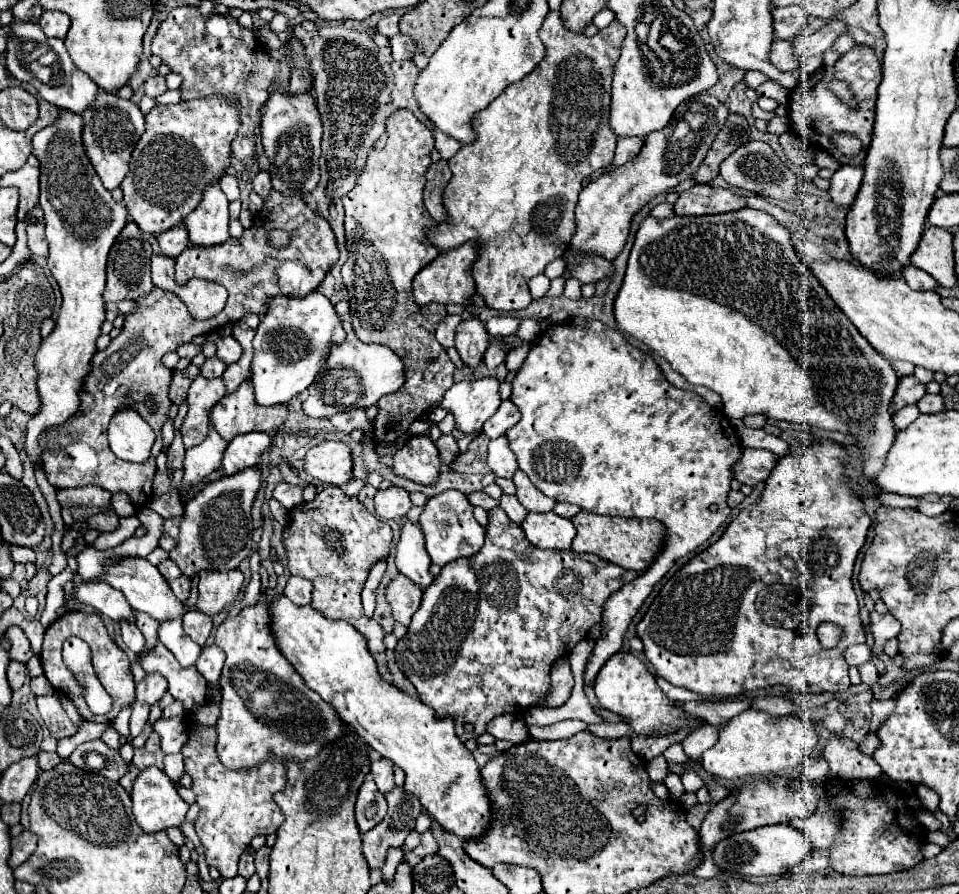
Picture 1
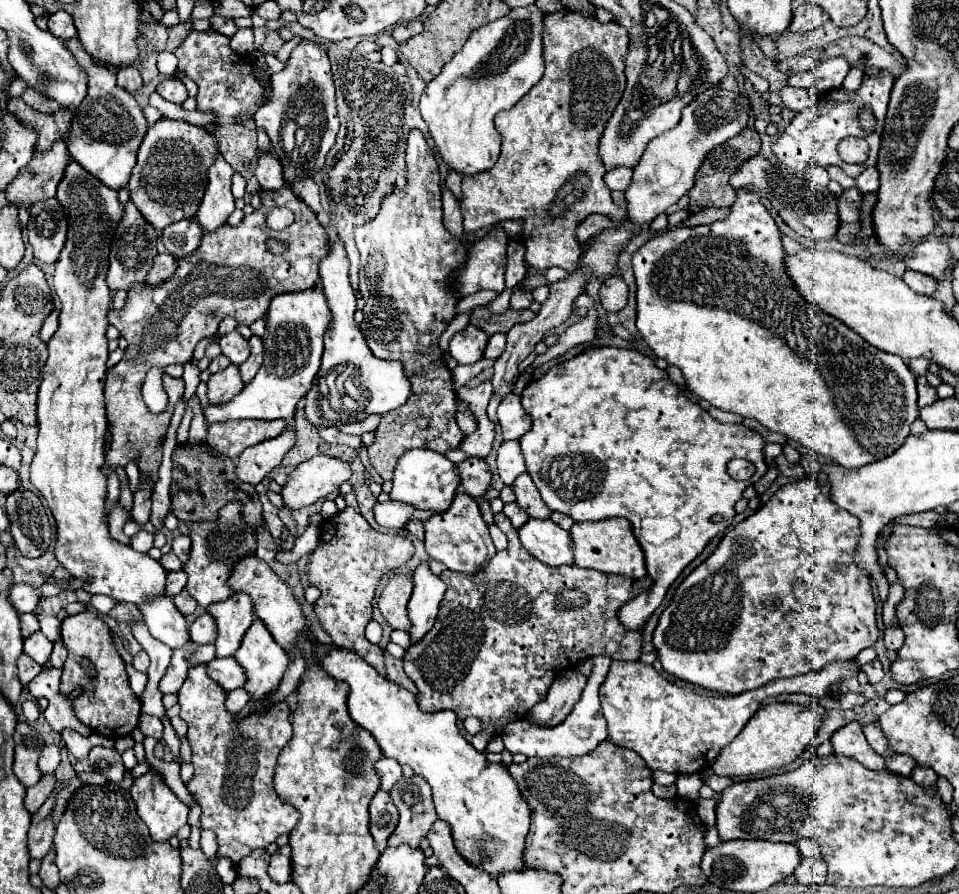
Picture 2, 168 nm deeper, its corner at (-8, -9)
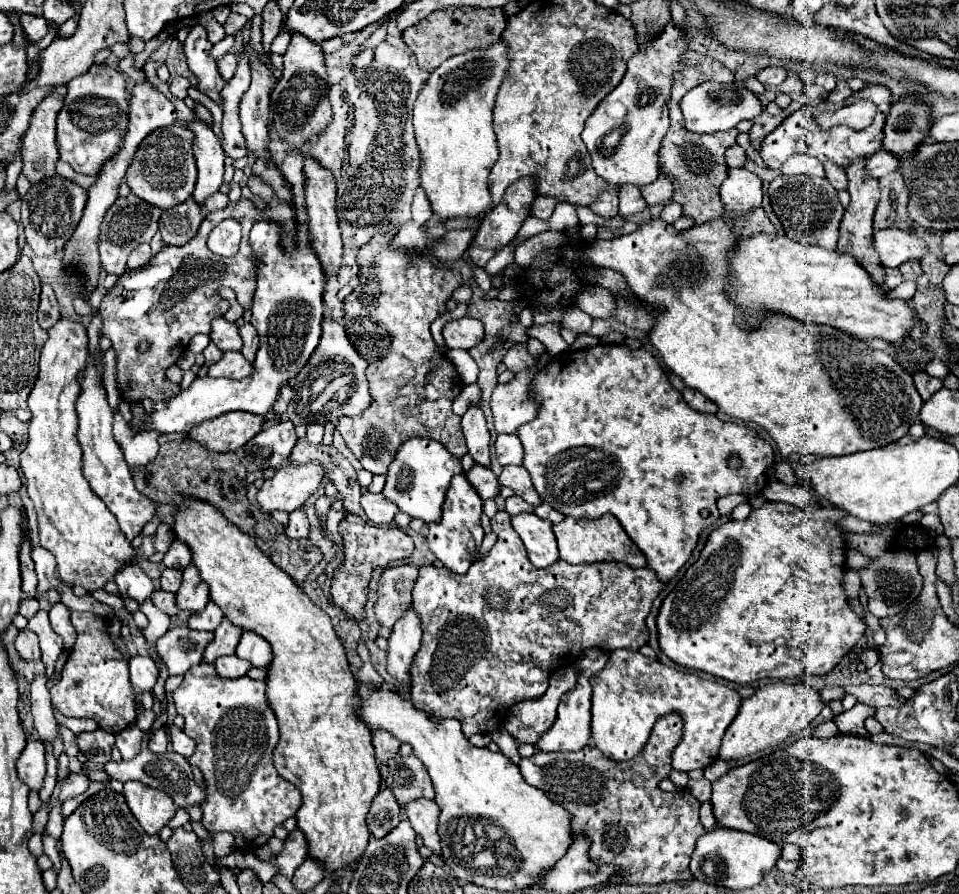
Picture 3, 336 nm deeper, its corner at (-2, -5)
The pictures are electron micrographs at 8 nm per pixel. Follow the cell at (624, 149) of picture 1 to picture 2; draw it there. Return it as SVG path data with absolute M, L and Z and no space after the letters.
M617 167L617 169L611 169L605 173L605 183L609 189L619 189L619 191L625 191L629 181L631 181L631 175L633 175L633 167Z

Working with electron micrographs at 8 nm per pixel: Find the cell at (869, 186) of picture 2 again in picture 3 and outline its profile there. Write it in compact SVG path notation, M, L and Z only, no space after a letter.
M879 149L879 153L871 155L869 161L867 161L867 173L871 177L877 177L877 179L891 173L891 171L895 171L897 167L899 167L899 159L893 153L885 151L885 149Z

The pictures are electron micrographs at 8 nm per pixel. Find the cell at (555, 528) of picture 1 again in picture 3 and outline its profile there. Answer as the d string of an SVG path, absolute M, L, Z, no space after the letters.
M519 513L511 517L511 523L525 543L529 559L535 567L549 567L559 559L553 525L535 513Z

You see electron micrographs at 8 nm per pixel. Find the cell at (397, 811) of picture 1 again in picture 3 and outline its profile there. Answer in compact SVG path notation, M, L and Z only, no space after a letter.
M397 753L393 759L387 761L387 765L389 765L387 787L391 787L401 805L403 801L411 801L415 797L427 797L427 799L435 797L431 777L415 755L401 757Z

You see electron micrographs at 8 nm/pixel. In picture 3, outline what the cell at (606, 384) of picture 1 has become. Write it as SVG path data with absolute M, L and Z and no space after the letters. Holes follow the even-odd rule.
M597 345L591 347L587 351L567 351L567 353L559 353L551 359L551 365L537 375L535 383L533 383L533 395L535 399L541 403L539 415L537 419L533 419L531 423L525 423L519 427L517 435L525 447L525 455L523 455L523 467L529 471L533 485L537 489L537 493L541 495L541 499L545 503L549 503L555 511L563 513L563 515L571 515L575 519L599 519L605 513L611 513L619 519L619 523L623 525L623 529L629 533L629 537L637 543L637 547L645 553L649 567L655 569L657 577L661 581L669 581L677 575L677 571L689 561L691 551L697 545L699 533L713 525L719 519L719 511L717 511L717 499L731 495L731 493L743 493L747 497L757 495L763 491L763 485L767 483L767 469L775 463L775 455L769 443L765 443L763 439L757 437L757 433L745 425L737 425L737 423L729 423L729 421L721 421L717 415L711 413L699 413L695 409L691 409L683 395L671 387L665 371L661 369L659 361L645 349L631 349L627 345ZM735 455L741 459L741 467L739 469L731 469L729 467L729 457Z

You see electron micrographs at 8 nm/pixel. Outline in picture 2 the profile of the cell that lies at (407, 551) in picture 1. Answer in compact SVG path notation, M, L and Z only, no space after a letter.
M421 563L413 573L413 595L409 601L409 619L413 627L409 629L411 643L419 641L431 627L437 617L439 603L443 599L443 593L447 589L445 581L441 581L439 575L435 575L427 563Z

